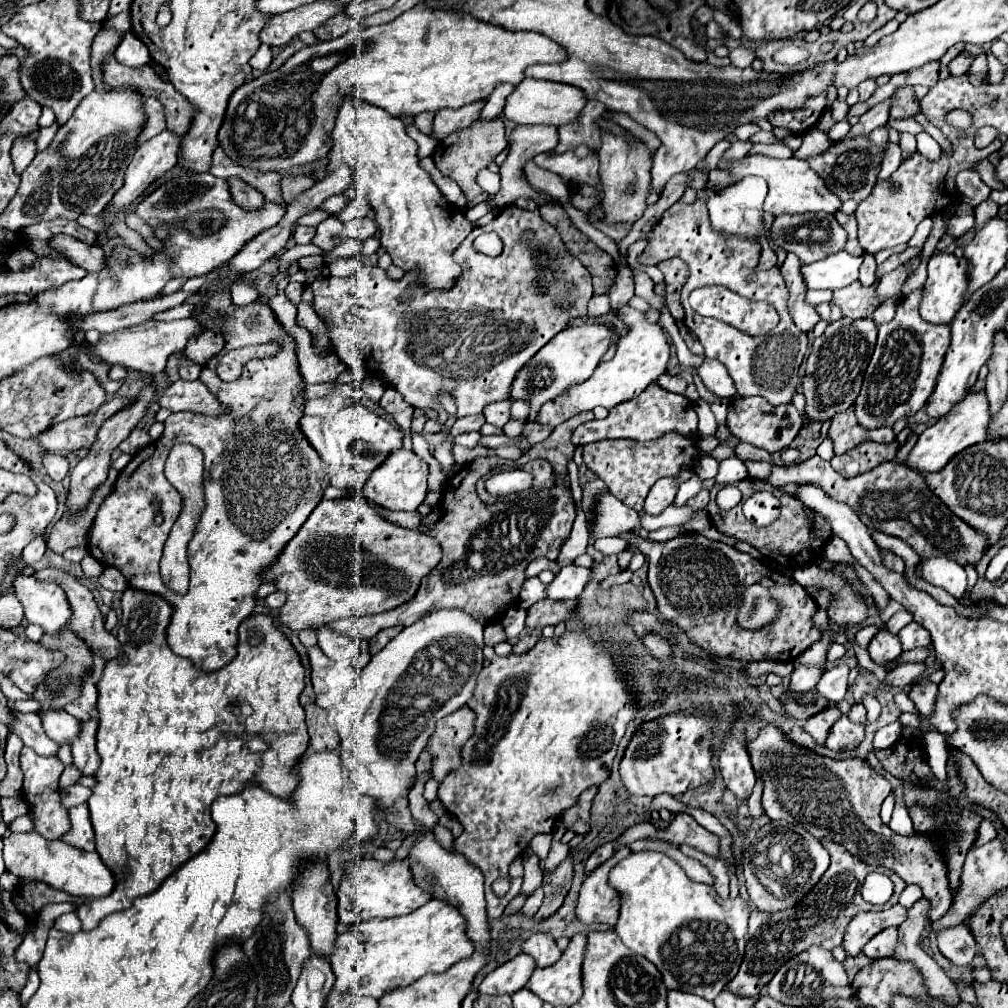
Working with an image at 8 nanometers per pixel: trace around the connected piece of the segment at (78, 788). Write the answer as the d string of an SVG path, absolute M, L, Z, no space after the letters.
M76 783L61 791L61 801L65 808L70 809L71 807L86 803L91 793L91 788Z

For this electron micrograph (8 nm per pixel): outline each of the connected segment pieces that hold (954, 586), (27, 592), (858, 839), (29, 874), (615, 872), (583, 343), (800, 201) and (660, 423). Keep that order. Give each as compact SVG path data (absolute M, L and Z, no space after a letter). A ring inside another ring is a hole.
M927 557L923 559L921 579L927 583L945 589L955 599L961 599L967 589L967 575L965 569L951 557Z
M17 571L13 573L13 593L23 603L27 621L41 625L45 633L59 631L71 619L71 607L57 583L37 581L33 575Z
M765 725L755 741L747 745L751 763L755 773L763 779L763 809L773 821L787 821L801 825L815 837L829 837L835 843L841 843L851 851L851 855L863 859L867 865L875 867L887 867L895 871L907 885L919 885L923 891L923 899L929 899L929 921L939 921L947 909L951 907L951 891L947 883L947 865L943 857L939 855L939 849L935 847L937 839L923 839L923 835L913 837L901 837L893 833L887 825L881 823L879 811L881 803L885 799L885 793L889 793L889 781L877 775L867 761L861 759L845 759L845 761L833 761L829 757L815 755L791 741L785 739L785 735L775 725Z
M29 831L29 833L15 833L3 839L3 857L5 867L9 873L17 875L19 879L27 881L41 881L47 883L53 889L65 891L69 895L79 897L105 897L113 891L117 879L111 873L111 869L101 863L97 853L81 851L65 841L49 841L43 839L43 835Z
M631 851L631 855L621 859L609 871L609 885L621 897L619 921L615 925L615 933L631 951L643 955L659 969L667 989L693 993L713 1001L735 977L745 951L745 935L749 919L749 907L741 897L727 901L719 899L719 895L715 895L711 885L691 881L683 873L683 869L661 851L637 851L637 853Z
M595 323L569 327L569 329L561 331L547 343L547 347L543 347L537 355L533 355L521 367L521 371L515 375L515 379L511 383L509 399L511 401L517 401L517 399L527 401L529 403L529 419L535 419L539 409L547 401L557 399L559 395L567 393L573 385L583 383L587 377L591 377L591 373L595 371L603 353L615 341L615 337L617 337L615 329L607 329L605 325L595 325Z
M751 155L743 157L739 161L731 161L727 169L733 175L733 183L737 183L741 177L747 175L759 175L767 181L769 193L763 205L763 211L771 215L783 215L783 213L807 213L807 211L823 211L823 213L837 213L841 207L839 197L827 189L825 181L811 169L803 159L771 159L765 155Z
M651 383L637 399L635 403L621 403L619 407L613 407L609 411L609 417L604 419L593 419L583 425L579 425L573 433L573 445L587 445L593 441L603 441L603 439L633 439L633 441L651 441L657 439L669 431L675 431L683 437L693 437L699 435L697 431L697 415L693 409L693 403L683 397L669 393L661 389L657 383Z

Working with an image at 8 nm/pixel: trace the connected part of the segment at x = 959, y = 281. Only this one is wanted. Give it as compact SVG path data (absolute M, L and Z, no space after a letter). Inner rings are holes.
M937 253L929 259L927 265L927 281L923 285L923 299L919 305L921 319L933 325L949 325L963 305L963 291L967 289L967 263L965 259L957 259L955 255Z

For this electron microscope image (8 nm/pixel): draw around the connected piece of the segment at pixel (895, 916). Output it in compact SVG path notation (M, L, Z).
M899 903L889 911L865 911L861 915L855 915L855 919L851 919L851 923L847 925L847 931L841 943L847 957L859 955L865 943L869 943L879 931L887 927L899 927L905 915L907 915L907 909L901 907Z

